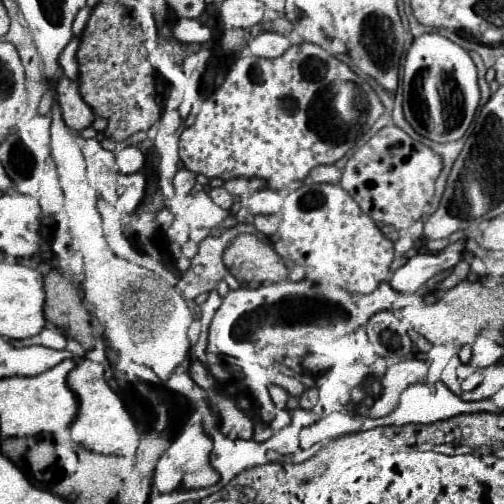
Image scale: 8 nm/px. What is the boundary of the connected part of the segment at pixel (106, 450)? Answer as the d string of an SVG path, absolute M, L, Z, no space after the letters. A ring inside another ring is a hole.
M84 359L68 373L68 387L76 393L80 401L78 415L70 425L72 441L94 453L132 457L138 449L138 427L132 415L128 413L128 409L124 407L122 399L106 383L102 373L104 373L104 367L90 359Z

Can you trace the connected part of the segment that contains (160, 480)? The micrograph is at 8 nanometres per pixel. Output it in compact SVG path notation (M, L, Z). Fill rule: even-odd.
M190 423L184 431L174 439L174 443L162 453L154 471L154 487L160 493L170 493L174 489L200 489L210 487L220 481L220 473L210 465L212 439L204 433L202 423Z

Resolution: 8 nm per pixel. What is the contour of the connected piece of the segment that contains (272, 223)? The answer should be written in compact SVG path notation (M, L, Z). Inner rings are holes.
M256 215L254 227L264 235L274 235L278 229L278 217L276 215Z

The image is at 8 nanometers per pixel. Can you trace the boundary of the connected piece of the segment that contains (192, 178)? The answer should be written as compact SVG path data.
M180 169L174 177L174 187L178 195L186 195L194 187L194 183L196 183L196 175L188 169Z

